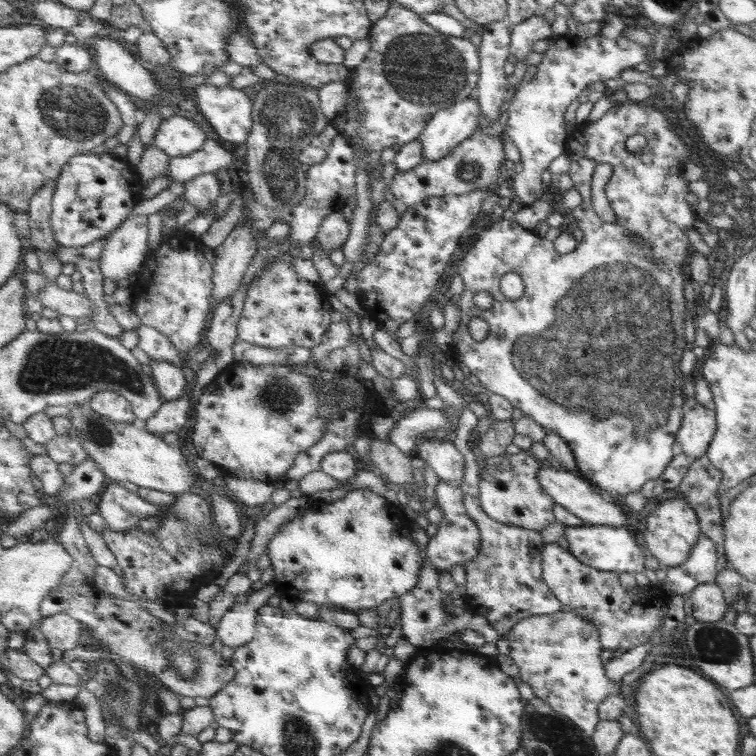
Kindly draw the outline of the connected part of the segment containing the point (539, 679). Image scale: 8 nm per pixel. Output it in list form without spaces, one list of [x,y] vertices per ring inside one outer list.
[[[567,607],[560,613],[551,615],[534,615],[521,620],[506,638],[511,647],[511,657],[521,669],[520,675],[534,690],[536,696],[550,703],[560,713],[570,717],[580,728],[594,735],[601,724],[601,704],[610,696],[622,690],[621,680],[612,680],[607,673],[602,654],[605,646],[600,629],[581,615],[577,610]]]

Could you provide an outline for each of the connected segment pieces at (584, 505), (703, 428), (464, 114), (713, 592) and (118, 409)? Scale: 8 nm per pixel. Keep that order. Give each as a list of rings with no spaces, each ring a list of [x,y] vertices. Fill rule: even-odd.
[[[546,464],[541,470],[540,479],[542,486],[556,499],[557,504],[563,504],[574,514],[577,514],[588,525],[612,525],[618,528],[628,526],[628,514],[622,506],[614,503],[612,499],[605,500],[600,494],[600,488],[584,476],[581,477],[568,468],[557,469]]]
[[[696,403],[686,411],[682,429],[677,434],[680,450],[690,459],[706,454],[706,449],[716,434],[715,410]]]
[[[472,97],[437,112],[420,137],[425,159],[442,160],[458,145],[474,136],[482,113],[481,103]]]
[[[714,583],[699,584],[692,592],[692,621],[722,621],[727,604],[720,587]]]
[[[103,390],[98,393],[90,402],[90,406],[104,418],[110,418],[112,422],[118,422],[118,424],[141,424],[130,399],[113,390]]]

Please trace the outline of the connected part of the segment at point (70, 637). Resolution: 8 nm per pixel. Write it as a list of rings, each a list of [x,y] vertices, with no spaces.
[[[62,613],[44,617],[41,629],[52,648],[65,652],[75,649],[82,640],[82,623],[69,614]]]

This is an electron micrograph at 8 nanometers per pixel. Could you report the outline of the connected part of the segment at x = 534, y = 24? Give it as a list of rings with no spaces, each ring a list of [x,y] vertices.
[[[534,15],[522,24],[517,24],[512,29],[512,52],[518,61],[528,58],[534,52],[534,46],[540,40],[544,40],[545,38],[552,40],[554,34],[552,23],[550,24],[545,17],[541,17],[540,15]]]

